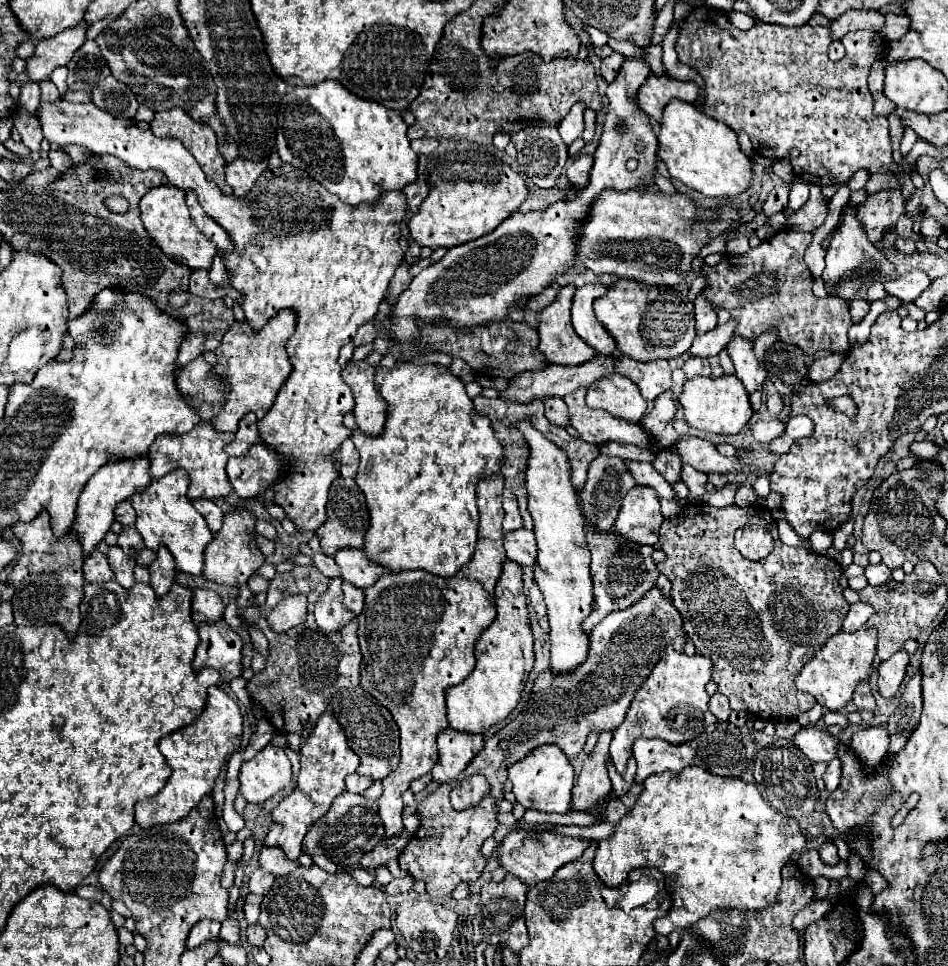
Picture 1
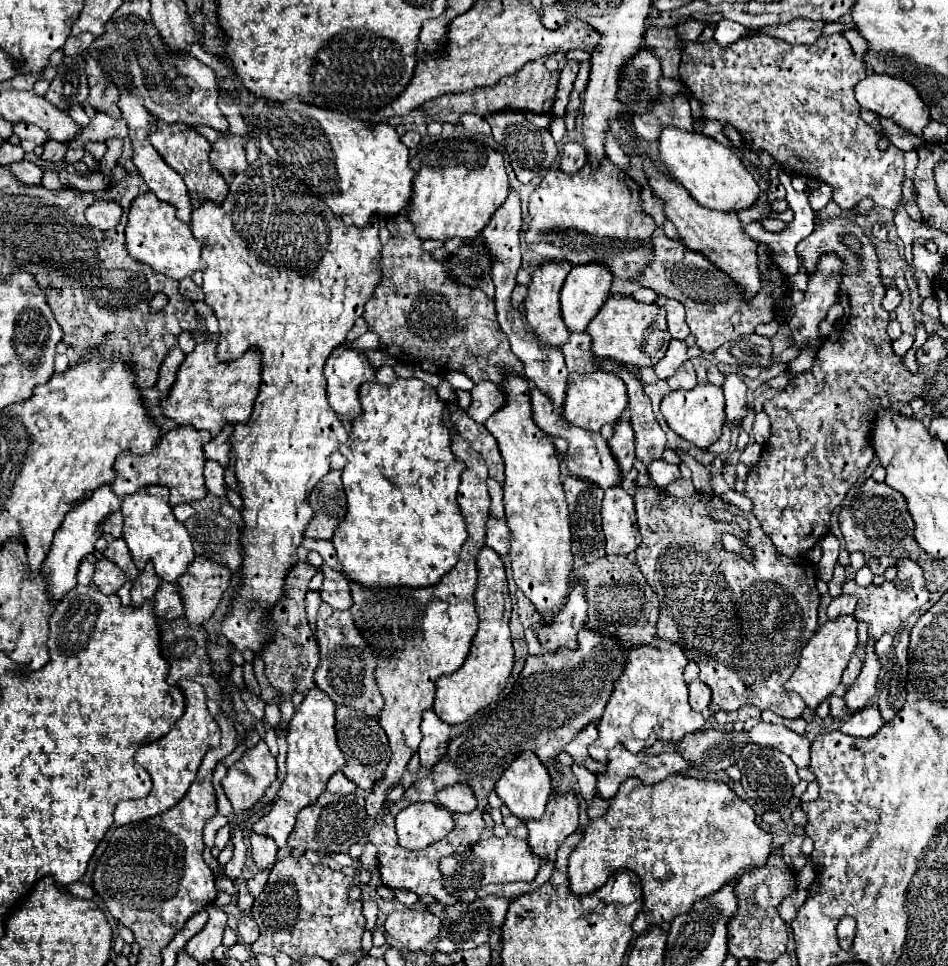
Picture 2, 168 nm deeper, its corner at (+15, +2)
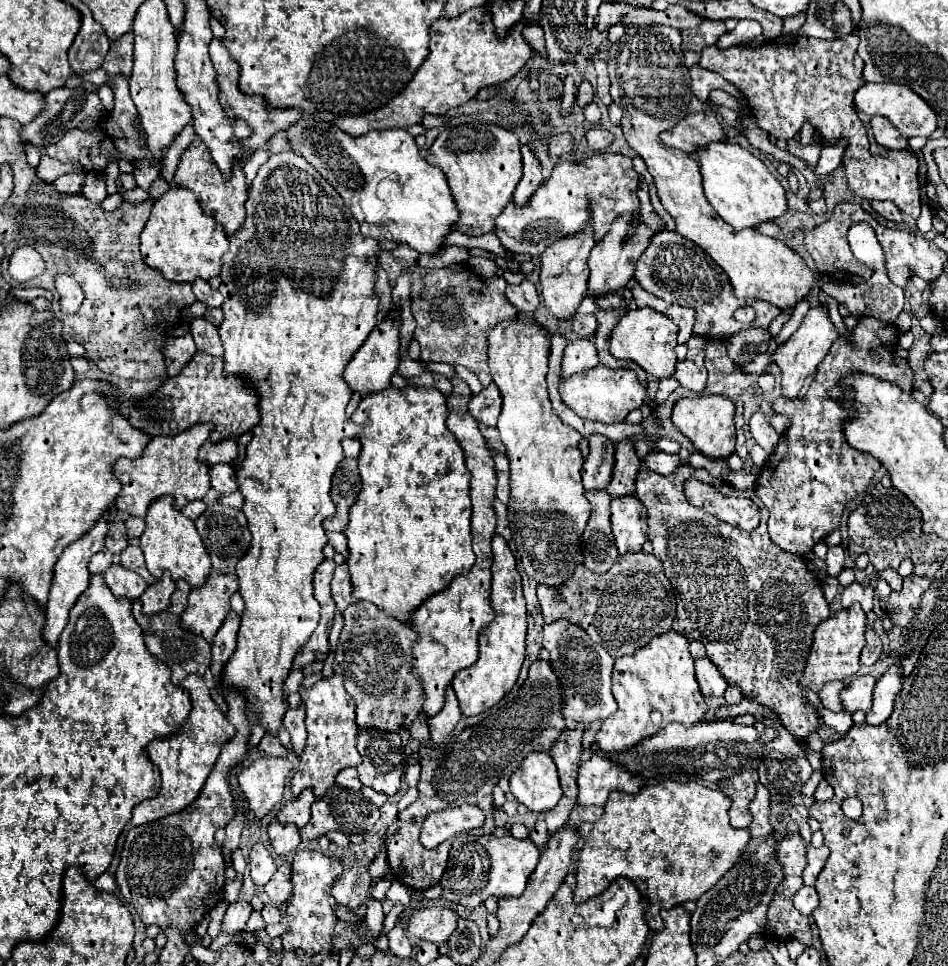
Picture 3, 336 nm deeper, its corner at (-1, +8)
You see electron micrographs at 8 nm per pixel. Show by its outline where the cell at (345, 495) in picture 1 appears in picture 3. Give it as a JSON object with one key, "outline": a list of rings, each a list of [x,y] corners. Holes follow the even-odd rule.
{"outline":[[[346,458],[338,464],[338,470],[334,472],[332,480],[332,502],[336,504],[336,514],[328,520],[324,520],[326,530],[344,532],[348,524],[348,510],[356,502],[356,496],[360,492],[360,476],[358,476],[358,464],[352,458]]]}

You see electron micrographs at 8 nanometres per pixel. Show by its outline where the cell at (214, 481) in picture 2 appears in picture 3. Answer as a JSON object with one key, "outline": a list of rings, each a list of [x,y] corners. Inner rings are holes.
{"outline":[[[216,464],[210,468],[210,478],[212,478],[212,488],[220,494],[232,494],[238,490],[234,468],[230,464]]]}

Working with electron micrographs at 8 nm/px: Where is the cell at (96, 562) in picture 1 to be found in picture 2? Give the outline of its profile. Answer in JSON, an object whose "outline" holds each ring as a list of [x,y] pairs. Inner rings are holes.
{"outline":[[[88,554],[80,568],[78,568],[78,584],[90,584],[92,582],[92,574],[94,574],[94,564],[96,564],[96,556]]]}

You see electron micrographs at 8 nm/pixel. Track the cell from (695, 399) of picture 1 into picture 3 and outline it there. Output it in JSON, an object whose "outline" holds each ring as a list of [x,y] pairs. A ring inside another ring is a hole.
{"outline":[[[708,394],[696,398],[680,398],[672,410],[674,426],[692,440],[696,450],[708,458],[728,458],[736,444],[734,402],[726,394]]]}

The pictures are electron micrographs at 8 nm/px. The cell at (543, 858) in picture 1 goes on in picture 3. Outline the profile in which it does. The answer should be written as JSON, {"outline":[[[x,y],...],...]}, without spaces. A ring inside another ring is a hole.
{"outline":[[[460,834],[452,842],[450,858],[446,872],[440,880],[442,896],[450,902],[476,908],[482,904],[488,896],[520,896],[526,888],[528,876],[534,872],[540,858],[538,846],[530,840],[518,840],[514,836],[472,836],[472,834]]]}

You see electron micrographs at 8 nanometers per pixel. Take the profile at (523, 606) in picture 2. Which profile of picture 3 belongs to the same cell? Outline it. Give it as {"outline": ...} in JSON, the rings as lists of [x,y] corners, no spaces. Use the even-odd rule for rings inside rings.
{"outline":[[[644,552],[618,556],[614,568],[606,574],[590,572],[584,564],[580,564],[568,584],[560,588],[548,588],[540,584],[538,602],[544,622],[568,618],[574,624],[584,626],[592,642],[604,646],[612,658],[634,654],[654,636],[668,632],[676,614],[674,592],[660,560],[654,554]]]}

